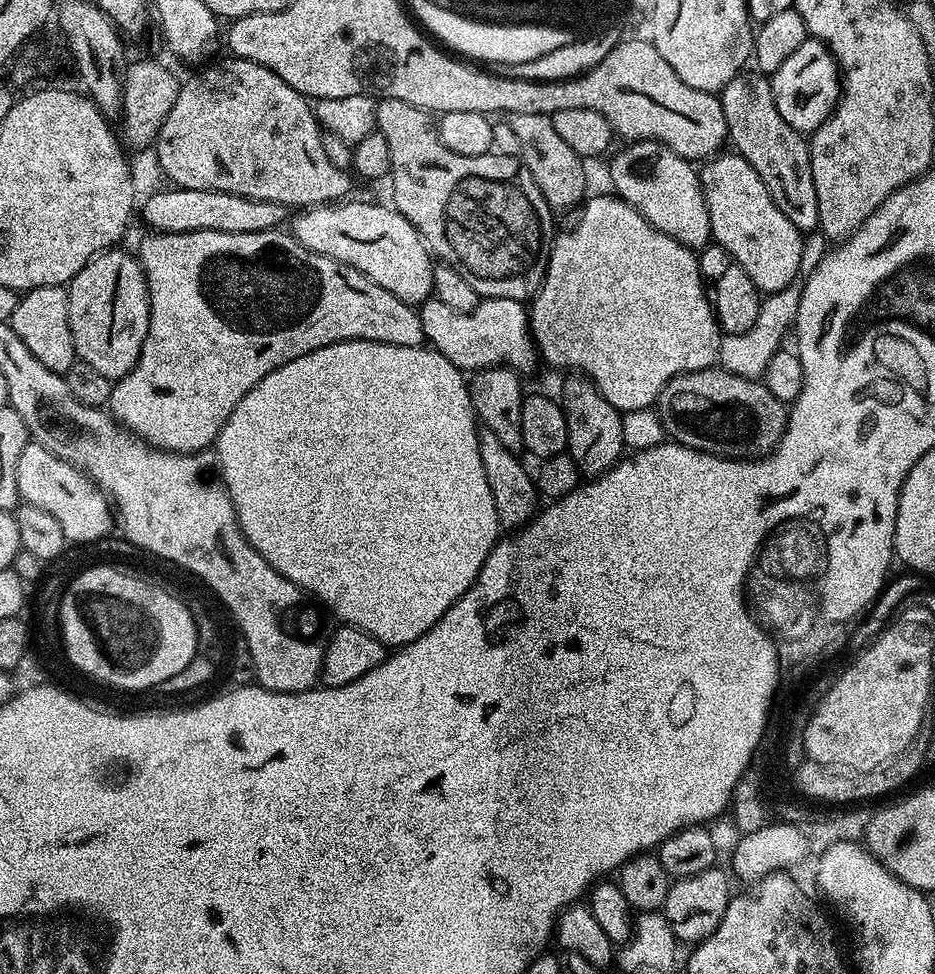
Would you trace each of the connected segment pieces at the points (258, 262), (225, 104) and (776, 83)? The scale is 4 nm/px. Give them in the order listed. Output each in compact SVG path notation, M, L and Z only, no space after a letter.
M222 230L153 231L148 235L152 236L146 237L141 242L138 259L148 283L150 326L138 362L125 376L121 376L113 383L110 411L116 421L124 425L128 431L135 436L141 436L146 443L160 448L163 452L202 452L215 445L216 437L219 436L226 418L234 414L234 406L238 406L238 402L242 402L242 398L246 398L246 394L250 394L250 390L254 390L254 386L258 386L258 382L262 382L266 374L278 370L278 366L286 366L286 362L294 362L294 358L302 358L302 354L310 354L322 346L330 346L340 340L369 340L415 348L425 343L420 313L413 305L402 302L402 298L394 298L390 290L382 290L382 286L366 278L366 274L302 246L296 241L296 237L287 231L269 230L246 234L226 234Z
M239 58L227 59L220 60L217 64L212 62L201 67L197 71L201 71L197 76L192 76L189 80L185 79L181 83L178 98L174 102L170 114L166 114L166 118L160 127L160 133L156 135L154 141L156 160L160 163L161 170L172 179L171 183L177 188L185 188L186 190L214 190L215 192L225 192L231 196L245 196L246 198L265 200L266 202L274 202L285 206L293 204L296 210L307 210L313 206L323 206L343 201L347 197L344 195L352 188L353 177L345 169L334 166L330 159L326 158L325 151L322 150L322 128L317 123L313 105L299 92L294 91L286 82L282 82L282 78L278 78L278 74L266 70L266 66Z
M806 39L778 70L771 73L772 94L774 96L774 106L778 106L778 114L794 126L801 134L811 134L815 132L826 118L836 108L840 101L840 90L842 87L842 73L840 66L836 62L836 57L832 51L824 45L821 40Z

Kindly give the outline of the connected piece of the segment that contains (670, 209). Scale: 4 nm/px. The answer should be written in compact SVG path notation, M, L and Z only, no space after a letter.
M637 140L623 146L624 152L610 160L613 193L638 210L650 226L662 230L662 234L674 238L682 246L693 250L707 248L712 240L710 214L706 210L700 174L693 161L684 160L656 140Z

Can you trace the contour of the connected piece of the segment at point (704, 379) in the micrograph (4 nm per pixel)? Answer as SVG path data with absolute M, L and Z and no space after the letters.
M719 366L676 376L662 390L658 401L660 423L675 443L734 460L751 460L773 452L788 428L789 411L789 405L774 398L774 394L770 394L770 390L759 379L739 376Z

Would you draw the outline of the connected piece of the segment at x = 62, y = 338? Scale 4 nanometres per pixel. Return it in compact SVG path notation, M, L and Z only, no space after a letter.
M55 284L31 288L17 299L10 321L14 334L26 344L30 354L46 366L46 370L66 374L78 362L74 338L70 334L70 310L67 287Z

